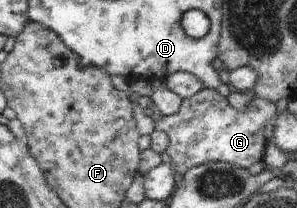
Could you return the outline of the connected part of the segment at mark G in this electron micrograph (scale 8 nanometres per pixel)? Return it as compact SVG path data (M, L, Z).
M201 89L191 98L182 99L178 112L172 115L163 115L155 122L155 131L163 131L168 136L167 156L170 158L169 164L175 166L179 174L185 174L190 168L204 165L205 163L226 162L238 167L248 169L263 160L266 149L265 134L263 127L268 122L273 122L276 113L275 103L255 98L251 100L245 112L238 112L231 107L227 98L222 97L217 89Z

